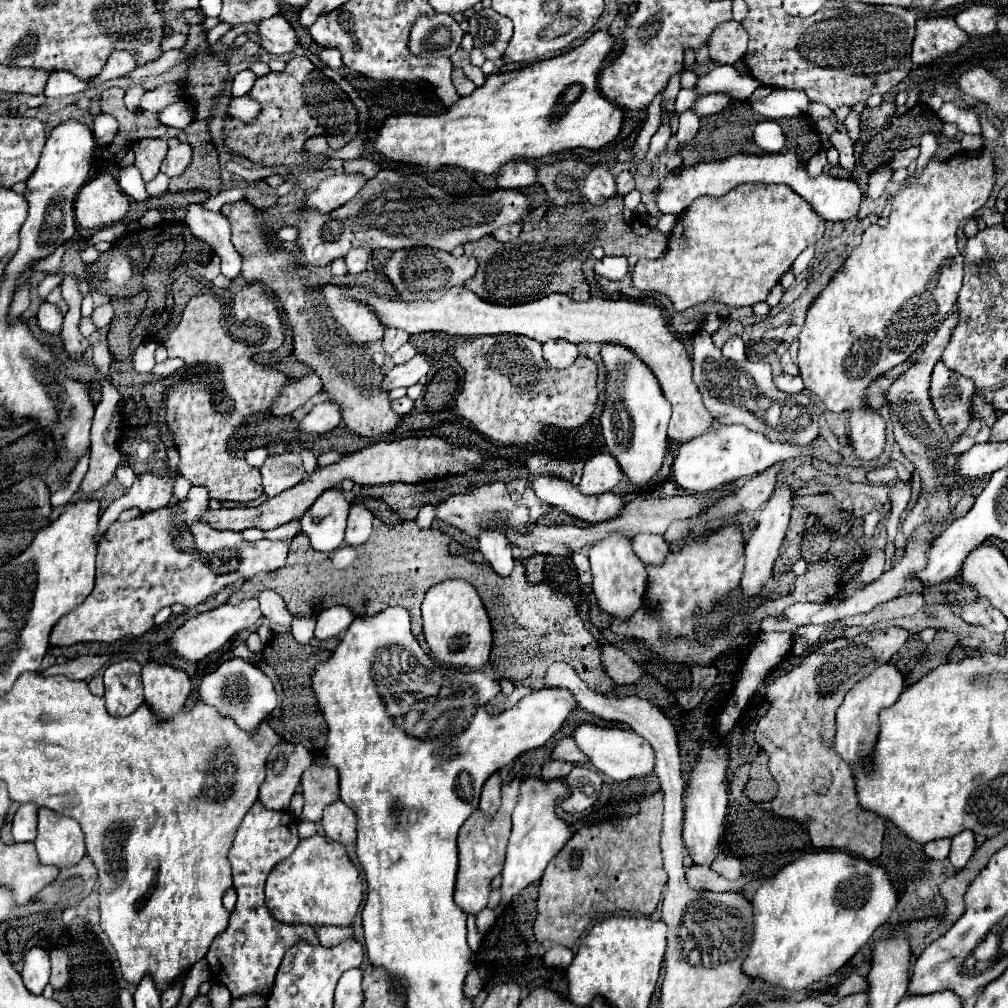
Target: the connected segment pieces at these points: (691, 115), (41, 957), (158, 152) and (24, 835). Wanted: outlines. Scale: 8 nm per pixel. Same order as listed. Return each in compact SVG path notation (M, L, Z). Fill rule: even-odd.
M689 109L683 115L679 115L679 129L677 129L675 137L681 145L689 143L695 137L697 129L699 129L699 115L693 109Z
M39 947L29 949L25 953L25 963L23 963L23 971L21 971L25 987L33 995L41 995L43 989L45 989L45 985L49 983L49 973L51 973L49 953L43 951L43 949L39 949Z
M141 139L133 147L135 165L139 167L143 181L151 181L161 167L161 161L167 155L167 141L165 139Z
M23 803L13 817L13 837L15 843L35 841L37 837L37 811L39 807L33 803Z

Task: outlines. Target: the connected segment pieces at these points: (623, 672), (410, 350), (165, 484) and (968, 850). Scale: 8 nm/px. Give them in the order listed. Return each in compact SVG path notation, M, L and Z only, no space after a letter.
M613 645L601 647L601 663L603 663L605 673L617 685L631 685L643 675L641 665L637 665L627 653L623 653L621 649L617 649Z
M405 343L403 347L399 347L399 349L391 355L391 359L393 359L393 363L397 365L397 363L405 363L405 361L409 361L415 353L417 353L415 347L413 347L411 343Z
M174 447L167 448L167 457L171 465L171 475L155 477L155 475L141 475L135 479L129 493L113 501L99 519L99 537L117 521L119 513L127 507L139 507L143 513L161 509L171 503L173 497L173 481L178 475L179 455Z
M963 831L951 839L951 851L949 851L949 861L953 867L959 871L967 865L975 851L975 835L969 831Z

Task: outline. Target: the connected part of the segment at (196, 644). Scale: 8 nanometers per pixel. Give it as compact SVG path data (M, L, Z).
M245 599L237 605L219 605L217 609L211 609L211 611L205 611L205 613L199 613L197 617L191 617L187 619L173 635L171 639L167 639L167 645L169 649L185 659L185 661L201 661L203 657L207 657L209 653L221 649L235 633L255 625L257 621L261 619L261 609L259 609L259 601L257 599Z

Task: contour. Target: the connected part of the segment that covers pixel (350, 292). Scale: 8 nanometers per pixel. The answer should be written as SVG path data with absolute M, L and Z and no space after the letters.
M343 287L347 297L355 297L357 301L367 301L369 307L377 309L383 325L395 325L407 333L423 333L423 331L443 331L449 335L527 335L537 339L539 343L553 339L565 339L569 343L615 343L623 345L629 351L637 353L637 357L653 371L657 377L665 399L671 403L671 421L669 421L669 437L677 443L685 443L693 437L699 437L709 429L715 421L707 407L703 405L701 393L691 379L691 359L687 357L685 347L675 339L675 335L667 329L661 311L651 303L637 303L629 299L603 299L591 297L589 301L569 301L569 297L547 295L543 299L523 303L523 305L493 305L477 299L477 295L465 287L451 287L437 301L393 301L387 297L379 297L365 287Z

